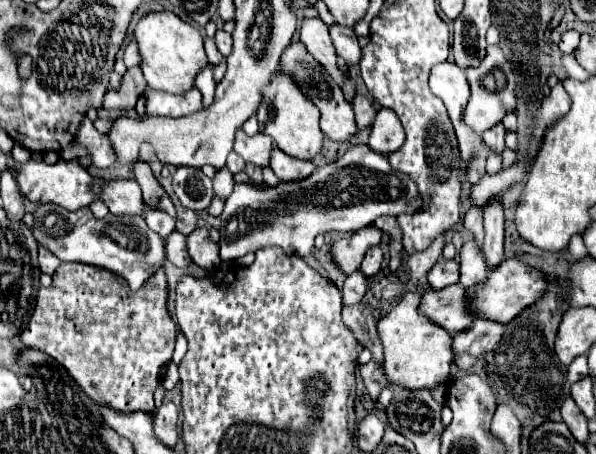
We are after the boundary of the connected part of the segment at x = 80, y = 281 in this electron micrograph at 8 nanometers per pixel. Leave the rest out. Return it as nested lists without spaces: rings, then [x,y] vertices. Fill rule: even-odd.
[[[62,262],[52,274],[52,286],[40,288],[36,296],[34,316],[18,336],[26,348],[42,350],[60,364],[64,364],[70,376],[96,404],[106,404],[108,408],[124,414],[138,410],[152,412],[154,390],[160,384],[164,366],[172,360],[176,344],[176,324],[168,314],[166,300],[168,284],[164,270],[160,270],[152,280],[148,280],[138,292],[130,292],[124,280],[104,268]]]

